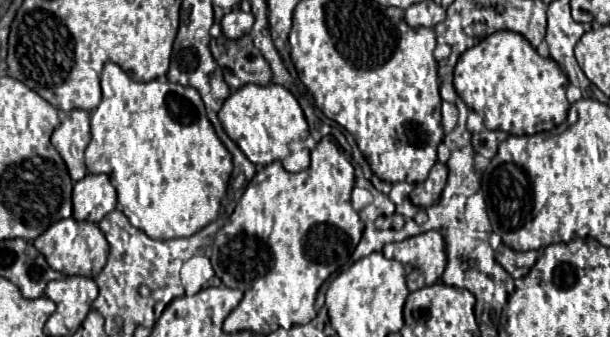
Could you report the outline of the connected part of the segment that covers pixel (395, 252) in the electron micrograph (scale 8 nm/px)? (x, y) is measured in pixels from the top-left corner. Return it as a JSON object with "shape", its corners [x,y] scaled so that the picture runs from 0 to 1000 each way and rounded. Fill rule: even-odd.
{"shape":[[[698,685],[652,721],[636,721],[626,751],[633,769],[649,769],[662,786],[672,864],[711,846],[734,786],[731,721],[718,685]]]}

